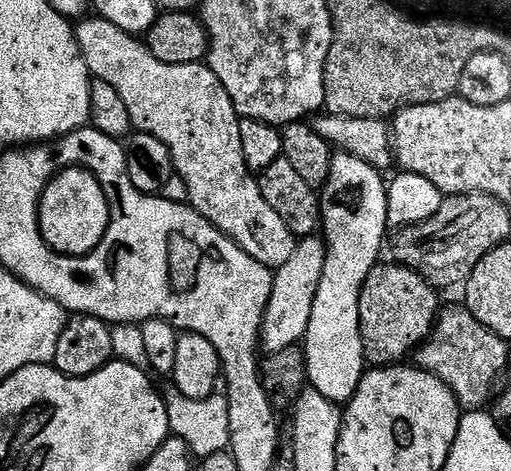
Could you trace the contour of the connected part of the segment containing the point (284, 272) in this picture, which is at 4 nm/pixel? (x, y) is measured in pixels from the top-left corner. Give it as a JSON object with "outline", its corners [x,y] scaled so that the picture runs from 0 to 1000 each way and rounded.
{"outline":[[[611,499],[585,507],[571,531],[571,548],[540,571],[532,624],[513,677],[509,739],[515,749],[564,743],[597,724],[603,682],[611,677],[611,641],[618,641],[618,616],[626,607],[626,582],[634,582],[636,554],[638,520],[620,499]]]}

